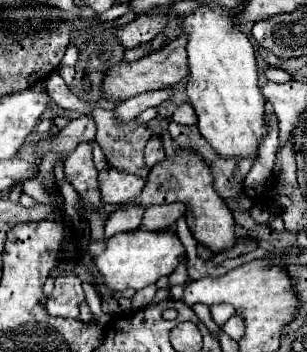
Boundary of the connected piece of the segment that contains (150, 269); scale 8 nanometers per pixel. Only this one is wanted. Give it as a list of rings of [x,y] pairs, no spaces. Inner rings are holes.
[[[133,230],[115,234],[111,240],[107,240],[107,248],[101,256],[95,258],[97,270],[105,276],[105,282],[113,290],[125,290],[135,288],[141,290],[149,284],[155,284],[161,276],[169,276],[179,262],[187,260],[185,248],[181,240],[177,238],[175,230],[163,230],[163,232],[147,232],[147,230]],[[101,262],[105,266],[101,266]]]

